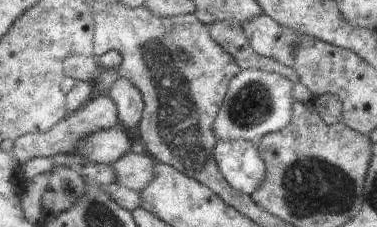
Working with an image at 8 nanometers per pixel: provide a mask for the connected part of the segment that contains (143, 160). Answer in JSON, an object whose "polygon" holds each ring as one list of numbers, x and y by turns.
{"polygon":[[129,149,128,153,110,166,116,175,115,183,139,192,143,191,156,175,155,160,147,152,139,155]]}

